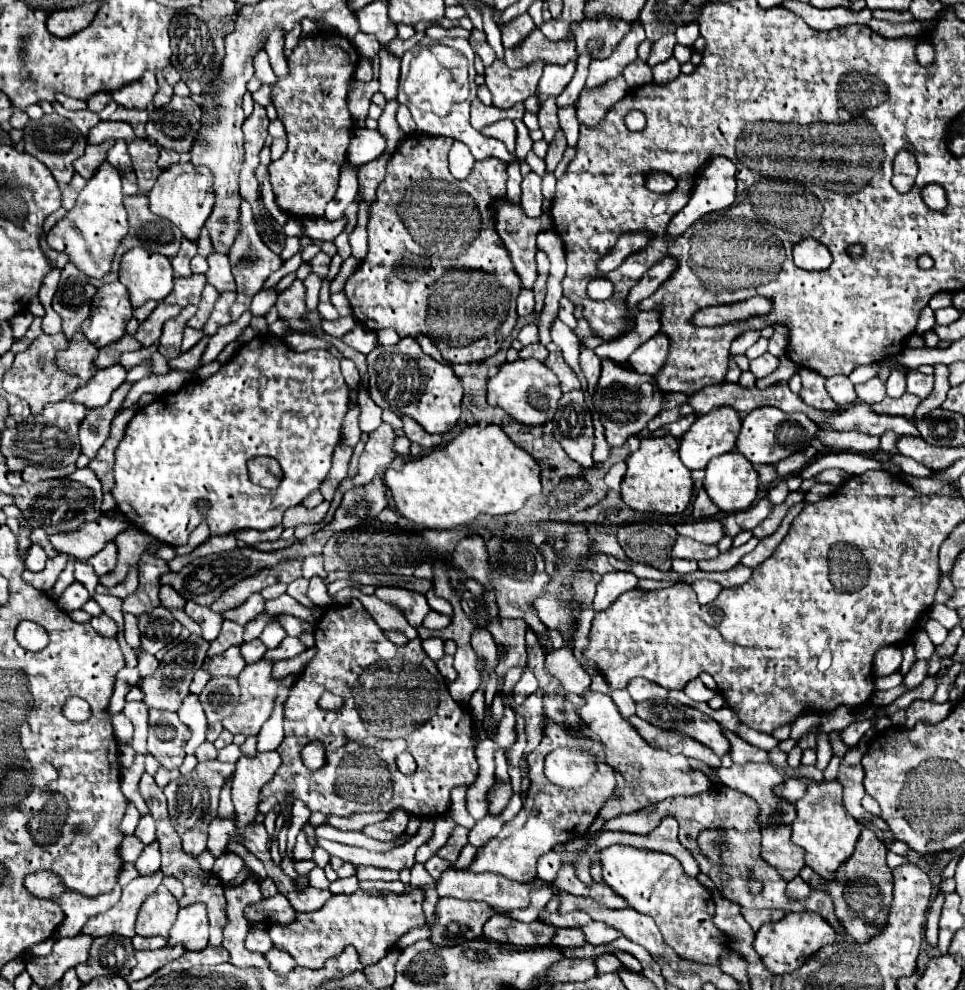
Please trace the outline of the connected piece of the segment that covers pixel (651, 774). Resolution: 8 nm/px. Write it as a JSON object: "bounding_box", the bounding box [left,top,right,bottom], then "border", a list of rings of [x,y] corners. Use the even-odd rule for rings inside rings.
{"bounding_box":[577,690,711,821],"border":[[[587,690],[583,694],[583,700],[585,700],[585,704],[581,708],[577,708],[577,716],[581,718],[581,722],[585,722],[585,728],[589,728],[591,734],[597,736],[607,746],[607,764],[617,768],[623,776],[627,776],[627,780],[639,782],[639,788],[635,788],[635,790],[629,788],[629,790],[621,792],[621,798],[611,798],[607,804],[604,804],[598,813],[599,818],[607,821],[619,814],[635,812],[649,802],[661,802],[661,800],[677,796],[677,794],[689,796],[689,794],[699,794],[699,792],[709,790],[709,786],[711,786],[709,778],[699,770],[691,770],[685,756],[681,756],[681,754],[673,756],[661,748],[649,746],[637,734],[637,730],[625,718],[621,718],[617,706],[613,704],[613,700],[607,694]],[[639,794],[645,796],[647,800],[639,800]]]}

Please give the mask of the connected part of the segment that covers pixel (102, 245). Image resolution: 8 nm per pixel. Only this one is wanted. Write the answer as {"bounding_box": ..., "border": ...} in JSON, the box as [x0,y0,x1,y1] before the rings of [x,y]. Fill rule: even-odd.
{"bounding_box":[47,162,129,278],"border":[[[103,162],[95,176],[87,180],[87,186],[79,192],[77,204],[67,212],[47,234],[47,242],[51,248],[59,252],[67,252],[71,262],[83,270],[91,278],[103,278],[111,270],[111,260],[115,256],[117,246],[129,232],[127,210],[123,206],[121,194],[121,176],[119,172]]]}

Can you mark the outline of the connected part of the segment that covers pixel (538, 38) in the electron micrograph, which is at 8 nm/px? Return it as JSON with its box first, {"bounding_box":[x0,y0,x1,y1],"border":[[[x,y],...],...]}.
{"bounding_box":[505,30,577,68],"border":[[[533,30],[525,42],[519,44],[519,48],[505,50],[505,62],[509,68],[525,68],[533,62],[543,62],[543,64],[557,64],[565,66],[567,62],[575,60],[577,52],[573,46],[573,36],[569,34],[567,40],[561,42],[551,42],[547,40],[541,30]]]}

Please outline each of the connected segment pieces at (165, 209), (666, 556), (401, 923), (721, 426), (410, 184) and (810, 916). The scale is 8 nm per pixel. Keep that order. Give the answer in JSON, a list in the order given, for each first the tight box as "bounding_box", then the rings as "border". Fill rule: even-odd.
[{"bounding_box":[147,162,215,240],"border":[[[191,162],[171,164],[167,170],[159,174],[155,186],[147,192],[147,198],[149,198],[149,208],[153,214],[171,220],[177,228],[181,228],[187,240],[197,240],[215,202],[213,172],[209,168],[203,168],[203,172],[199,172]]]},{"bounding_box":[617,522,677,572],"border":[[[633,522],[621,526],[617,532],[621,548],[633,562],[641,562],[663,572],[671,570],[671,550],[677,536],[677,530],[665,522]]]},{"bounding_box":[269,888,425,968],"border":[[[413,888],[403,894],[369,894],[363,890],[357,890],[353,894],[337,894],[329,900],[329,904],[323,906],[323,910],[297,914],[295,922],[289,926],[273,924],[269,928],[269,936],[273,940],[273,946],[289,952],[295,958],[297,966],[323,968],[329,958],[341,954],[343,948],[349,944],[357,948],[363,966],[369,966],[379,962],[385,954],[389,954],[389,950],[405,932],[425,924],[421,908],[423,898],[423,888]]]},{"bounding_box":[679,408,741,470],"border":[[[717,408],[711,414],[699,416],[693,422],[693,426],[689,428],[689,432],[685,432],[685,436],[679,442],[681,462],[689,470],[703,470],[713,456],[721,456],[735,446],[735,438],[739,434],[739,428],[741,428],[741,420],[733,408]]]},{"bounding_box":[343,132,521,364],"border":[[[413,132],[413,134],[407,134],[407,138],[405,138],[405,140],[401,142],[401,146],[395,150],[395,154],[391,156],[391,160],[389,160],[389,164],[387,164],[385,180],[383,180],[381,186],[377,188],[377,200],[373,202],[371,216],[369,216],[369,224],[367,224],[367,230],[369,230],[367,270],[357,270],[355,274],[351,274],[349,280],[347,280],[347,284],[345,284],[345,290],[343,290],[343,292],[347,294],[347,298],[349,298],[349,302],[351,302],[353,316],[359,320],[359,324],[361,324],[363,328],[373,330],[373,332],[383,330],[383,328],[393,328],[393,330],[399,334],[399,338],[403,338],[403,336],[413,336],[413,338],[415,338],[415,336],[419,336],[419,334],[425,334],[425,336],[431,338],[431,342],[433,342],[435,346],[439,346],[443,358],[445,358],[449,364],[473,364],[473,362],[483,362],[483,360],[491,358],[493,354],[497,354],[499,348],[501,348],[501,344],[503,344],[503,340],[505,340],[505,338],[511,334],[511,330],[515,328],[515,322],[517,322],[515,298],[517,298],[517,294],[519,294],[519,290],[521,290],[521,280],[519,280],[519,276],[517,276],[515,270],[513,270],[509,252],[505,250],[501,238],[497,236],[497,232],[495,232],[495,228],[493,228],[493,214],[489,212],[491,202],[493,202],[495,198],[505,196],[507,164],[505,164],[503,160],[499,160],[499,158],[485,158],[485,160],[481,160],[481,162],[475,164],[471,178],[459,182],[459,180],[455,180],[455,178],[449,176],[451,172],[449,172],[449,166],[447,166],[447,154],[449,154],[453,142],[455,142],[455,140],[451,140],[451,138],[433,138],[433,136],[427,136],[427,134],[417,134],[417,132]],[[431,174],[445,174],[445,176],[441,176],[441,178],[447,180],[447,184],[443,184],[443,186],[449,186],[449,208],[437,206],[435,210],[431,210],[431,212],[427,212],[427,214],[419,210],[419,214],[421,214],[421,216],[419,216],[417,210],[411,210],[411,208],[407,210],[407,208],[405,208],[405,204],[407,204],[405,200],[415,198],[415,200],[419,202],[419,200],[421,200],[421,198],[419,198],[421,194],[413,194],[413,190],[415,190],[415,186],[425,186],[425,184],[427,184],[425,180],[427,180],[427,178],[429,178],[429,180],[433,178]],[[441,212],[449,212],[449,222],[447,222],[447,218],[441,220],[441,222],[433,218],[433,214],[441,214]]]},{"bounding_box":[753,912,837,974],"border":[[[789,912],[779,922],[767,922],[755,936],[753,948],[771,974],[789,974],[801,968],[817,950],[837,940],[837,932],[815,912]]]}]

